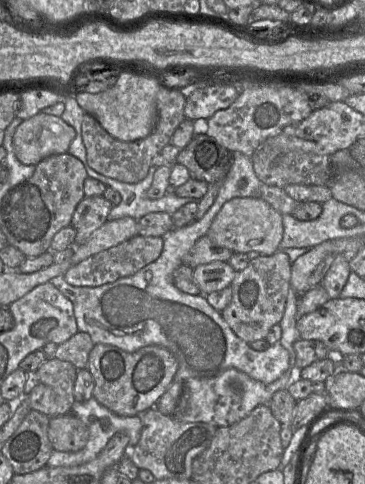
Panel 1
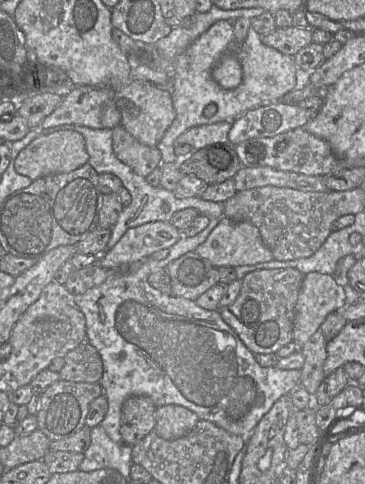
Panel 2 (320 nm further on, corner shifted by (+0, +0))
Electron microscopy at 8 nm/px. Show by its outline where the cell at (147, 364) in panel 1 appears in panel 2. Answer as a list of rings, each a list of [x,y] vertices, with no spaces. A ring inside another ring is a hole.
[[[131,396],[121,410],[120,434],[131,447],[154,430],[157,407],[147,396]]]

